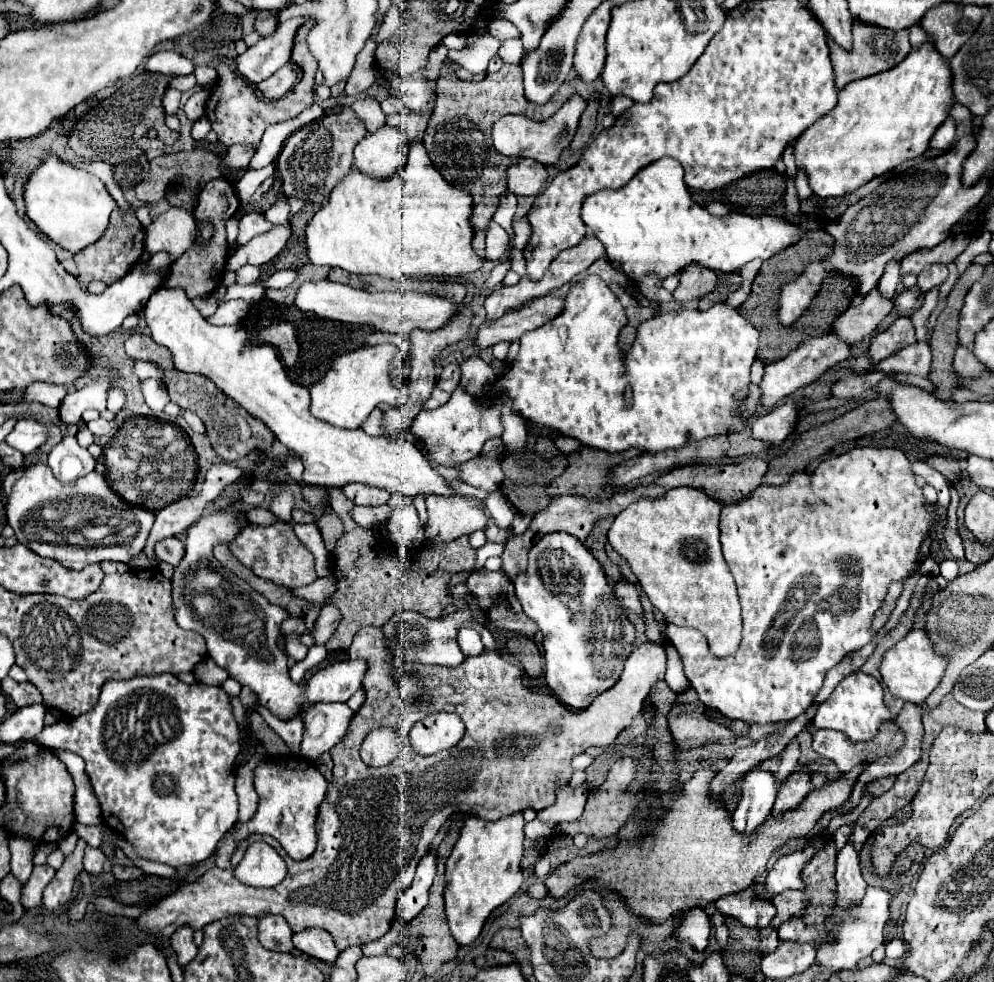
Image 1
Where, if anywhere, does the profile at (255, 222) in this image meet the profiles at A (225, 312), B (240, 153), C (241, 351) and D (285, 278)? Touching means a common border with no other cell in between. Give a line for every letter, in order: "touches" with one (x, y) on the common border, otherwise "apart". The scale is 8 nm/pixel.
A: apart
B: apart
C: apart
D: apart

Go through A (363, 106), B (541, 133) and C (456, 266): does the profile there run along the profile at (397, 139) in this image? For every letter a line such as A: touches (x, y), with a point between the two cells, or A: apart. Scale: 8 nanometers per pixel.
A: touches (377, 130)
B: apart
C: touches (383, 178)

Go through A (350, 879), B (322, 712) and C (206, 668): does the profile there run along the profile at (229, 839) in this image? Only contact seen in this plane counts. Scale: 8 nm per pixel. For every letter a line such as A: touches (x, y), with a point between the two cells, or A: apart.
A: touches (279, 841)
B: touches (307, 758)
C: apart

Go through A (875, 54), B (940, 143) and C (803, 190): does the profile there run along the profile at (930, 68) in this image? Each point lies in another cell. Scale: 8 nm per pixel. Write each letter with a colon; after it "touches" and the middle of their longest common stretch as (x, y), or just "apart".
A: touches (876, 73)
B: touches (935, 131)
C: touches (807, 180)

